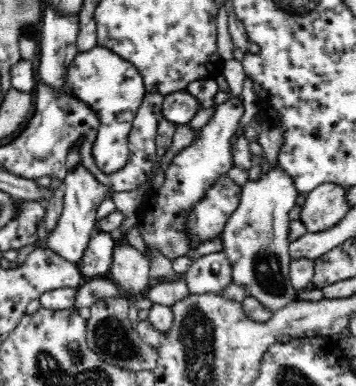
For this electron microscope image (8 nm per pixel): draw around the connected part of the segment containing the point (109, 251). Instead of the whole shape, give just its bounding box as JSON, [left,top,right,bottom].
[78,232,116,278]

